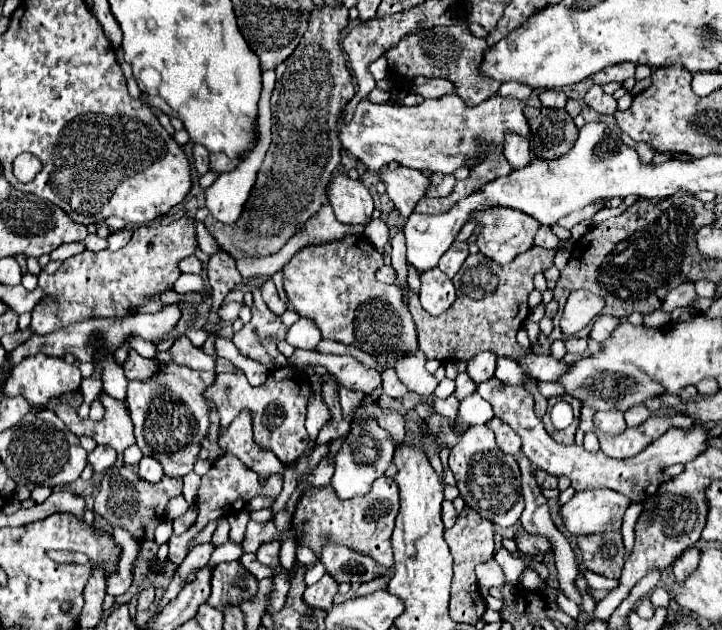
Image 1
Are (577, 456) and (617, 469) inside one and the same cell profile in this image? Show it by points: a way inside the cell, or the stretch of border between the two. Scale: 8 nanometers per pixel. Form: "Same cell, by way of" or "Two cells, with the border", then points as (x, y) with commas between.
Same cell, by way of (595, 469)

